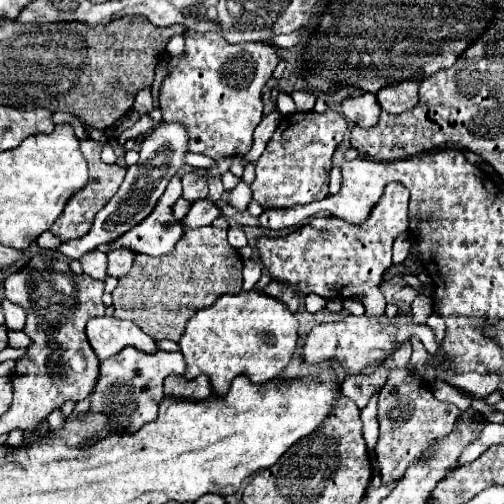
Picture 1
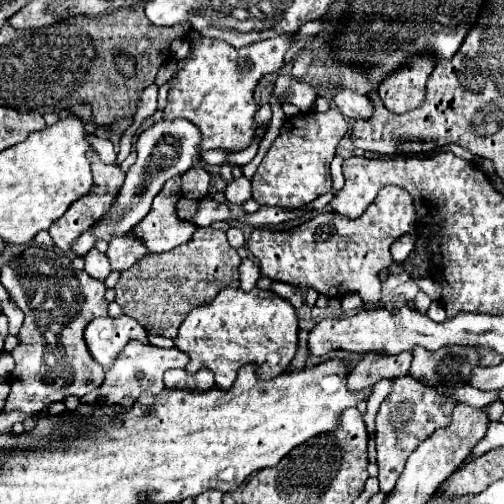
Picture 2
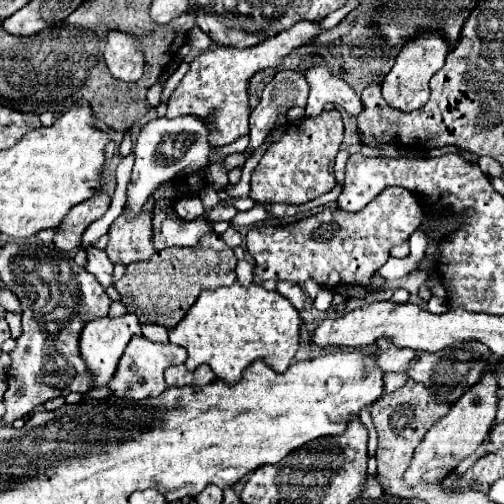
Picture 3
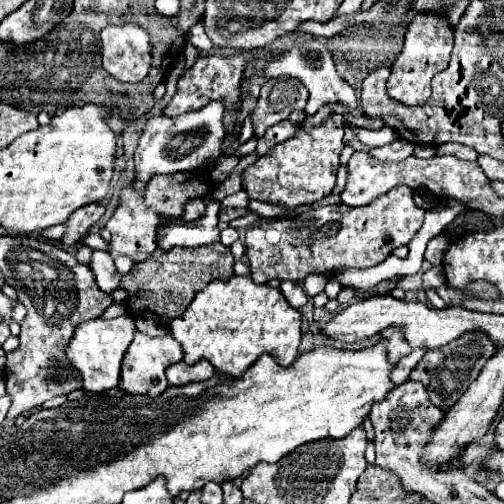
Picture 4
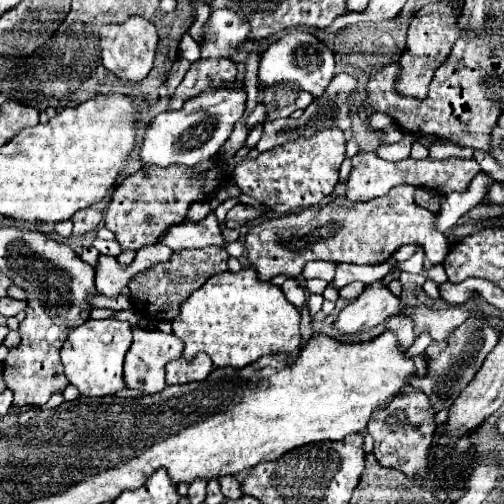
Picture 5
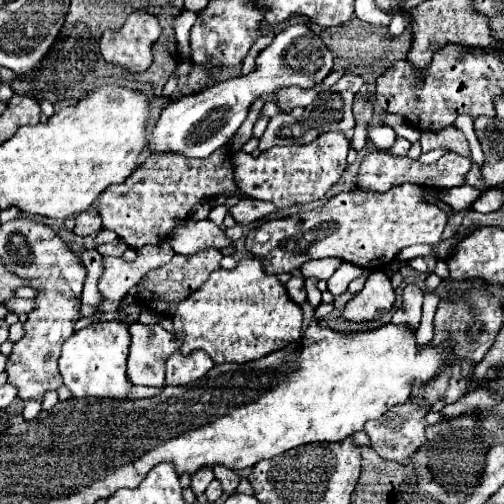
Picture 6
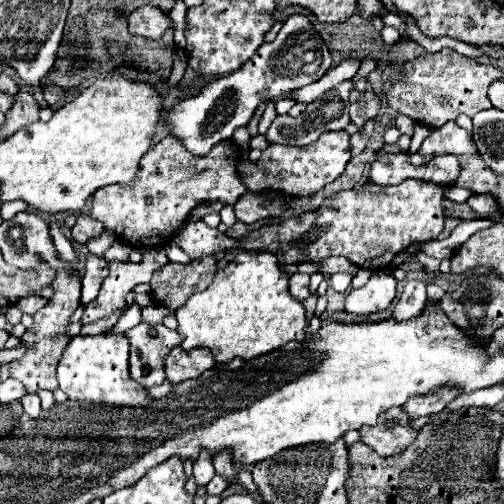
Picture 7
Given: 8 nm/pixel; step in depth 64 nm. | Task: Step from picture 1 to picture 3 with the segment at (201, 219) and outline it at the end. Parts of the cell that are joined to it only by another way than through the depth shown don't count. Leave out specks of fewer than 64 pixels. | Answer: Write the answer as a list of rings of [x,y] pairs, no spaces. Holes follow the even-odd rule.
[[[216,204],[216,208],[212,208],[212,212],[204,212],[204,216],[208,216],[208,220],[212,222],[220,222],[220,220],[230,222],[236,216],[236,212],[238,210],[232,204]]]

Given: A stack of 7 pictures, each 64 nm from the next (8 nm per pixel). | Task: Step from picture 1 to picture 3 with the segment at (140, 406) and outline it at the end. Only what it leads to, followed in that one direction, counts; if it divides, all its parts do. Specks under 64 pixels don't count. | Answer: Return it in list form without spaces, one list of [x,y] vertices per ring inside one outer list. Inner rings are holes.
[[[134,336],[122,358],[120,364],[116,368],[116,376],[112,376],[112,384],[108,386],[112,396],[116,398],[126,398],[126,400],[142,400],[142,398],[156,398],[166,390],[166,382],[164,382],[164,370],[168,366],[176,366],[176,364],[184,364],[186,362],[186,350],[176,346],[176,344],[158,344],[158,342],[150,342],[146,338],[138,338]]]

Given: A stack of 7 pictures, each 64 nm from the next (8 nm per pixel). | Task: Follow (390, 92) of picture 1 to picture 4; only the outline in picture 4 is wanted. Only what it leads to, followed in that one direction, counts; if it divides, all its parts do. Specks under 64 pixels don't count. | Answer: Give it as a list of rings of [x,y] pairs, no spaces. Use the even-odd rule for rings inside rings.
[[[418,14],[408,26],[404,48],[392,66],[392,74],[386,84],[388,96],[404,106],[422,106],[430,98],[430,80],[434,78],[434,74],[438,74],[448,66],[452,40],[454,32],[442,16]]]

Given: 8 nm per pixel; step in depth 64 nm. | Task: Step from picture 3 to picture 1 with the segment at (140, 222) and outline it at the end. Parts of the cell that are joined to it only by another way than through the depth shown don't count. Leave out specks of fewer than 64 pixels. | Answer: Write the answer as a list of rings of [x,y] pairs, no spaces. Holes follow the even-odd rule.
[[[112,250],[108,252],[108,276],[114,276],[114,278],[120,278],[124,274],[130,272],[132,268],[132,260],[134,260],[134,254],[130,250]]]

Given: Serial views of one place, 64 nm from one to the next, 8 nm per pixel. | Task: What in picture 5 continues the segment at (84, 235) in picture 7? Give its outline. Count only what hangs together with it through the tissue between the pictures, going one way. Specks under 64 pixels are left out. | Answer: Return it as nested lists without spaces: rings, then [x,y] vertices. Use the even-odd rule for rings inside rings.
[[[94,206],[84,208],[84,210],[80,210],[72,216],[72,224],[74,224],[72,234],[80,236],[80,234],[86,234],[86,232],[92,232],[92,230],[98,228],[100,220],[102,220],[102,210],[100,208],[94,208]]]

